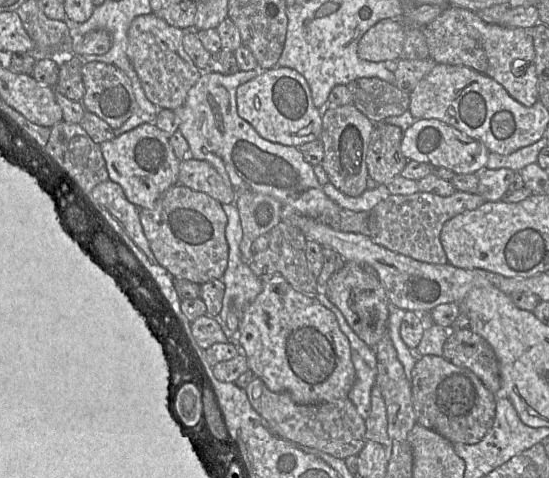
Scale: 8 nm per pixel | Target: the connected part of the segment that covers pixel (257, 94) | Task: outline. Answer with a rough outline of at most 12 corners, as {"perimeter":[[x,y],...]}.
{"perimeter":[[273,67],[241,84],[238,115],[264,139],[320,138],[306,79]]}

